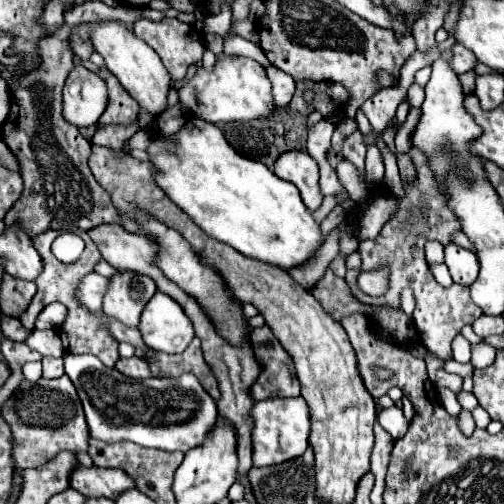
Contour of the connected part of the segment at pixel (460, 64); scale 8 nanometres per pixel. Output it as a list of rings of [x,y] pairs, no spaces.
[[[459,43],[453,45],[453,57],[451,57],[449,65],[453,65],[453,71],[457,75],[461,75],[465,71],[471,71],[473,65],[475,65],[475,61],[477,61],[475,55],[471,51],[467,51],[463,45],[459,45]]]

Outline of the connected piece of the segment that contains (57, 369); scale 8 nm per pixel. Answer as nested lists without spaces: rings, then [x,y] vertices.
[[[43,357],[43,379],[57,379],[63,375],[63,359]]]

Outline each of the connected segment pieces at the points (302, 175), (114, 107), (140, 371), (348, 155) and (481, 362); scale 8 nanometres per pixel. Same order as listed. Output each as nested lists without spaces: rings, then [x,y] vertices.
[[[287,151],[283,153],[273,167],[273,173],[279,179],[291,181],[299,193],[303,203],[309,211],[315,211],[321,205],[321,191],[319,191],[319,167],[317,161],[307,151]]]
[[[109,75],[105,79],[107,89],[109,89],[109,103],[105,113],[101,115],[101,123],[131,123],[137,119],[139,113],[139,105],[137,101],[121,87],[121,83],[117,81],[115,75]]]
[[[133,355],[129,359],[123,359],[121,357],[117,361],[115,369],[121,371],[123,375],[127,375],[127,377],[133,377],[133,379],[147,379],[147,377],[151,377],[151,371],[149,371],[147,361],[143,357],[137,357],[137,355]]]
[[[359,129],[345,139],[343,143],[343,155],[345,159],[349,159],[363,175],[363,165],[365,165],[365,143],[363,141],[363,133]]]
[[[477,343],[477,345],[471,345],[471,365],[475,369],[483,369],[483,367],[489,367],[495,359],[495,347],[487,345],[487,343]]]

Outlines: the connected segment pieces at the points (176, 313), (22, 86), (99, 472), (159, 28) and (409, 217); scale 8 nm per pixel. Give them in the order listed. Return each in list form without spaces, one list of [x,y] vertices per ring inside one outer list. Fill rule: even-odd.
[[[155,293],[145,305],[139,331],[147,347],[165,353],[181,353],[191,343],[195,331],[183,309],[165,293]]]
[[[85,1],[81,5],[73,5],[67,13],[65,13],[65,23],[63,27],[53,33],[51,37],[41,37],[35,47],[37,53],[41,57],[41,67],[33,69],[29,73],[25,73],[23,77],[17,79],[17,83],[11,83],[11,111],[9,117],[5,119],[3,127],[1,127],[1,137],[7,141],[7,145],[11,147],[11,151],[15,153],[15,157],[19,159],[21,165],[21,177],[25,183],[25,189],[21,193],[21,199],[17,199],[17,203],[7,211],[5,215],[5,225],[19,225],[27,235],[35,237],[39,233],[43,233],[45,229],[65,229],[65,227],[79,227],[79,229],[93,229],[97,225],[105,225],[105,223],[117,223],[121,225],[121,217],[117,213],[117,209],[111,203],[109,193],[95,181],[93,173],[87,167],[87,157],[91,153],[91,143],[87,139],[81,137],[81,133],[77,131],[77,127],[69,125],[63,115],[61,115],[61,91],[63,91],[63,83],[69,75],[69,71],[75,67],[73,65],[73,51],[67,43],[69,33],[75,25],[81,23],[91,23],[93,19],[103,19],[103,17],[113,17],[121,23],[135,23],[139,19],[139,11],[135,9],[125,9],[121,5],[117,7],[107,7],[101,1]]]
[[[77,465],[69,475],[69,485],[75,491],[81,491],[85,497],[107,497],[115,499],[121,491],[135,487],[133,479],[121,469],[103,469],[103,467],[85,467]]]
[[[139,19],[133,31],[157,51],[173,81],[183,79],[189,65],[199,63],[205,51],[205,41],[201,33],[187,23],[181,23],[179,19]]]
[[[411,147],[407,151],[411,157],[417,177],[413,183],[403,181],[403,197],[397,197],[397,211],[395,215],[383,225],[379,235],[375,239],[359,241],[359,255],[363,261],[361,269],[349,269],[345,281],[349,283],[353,295],[361,299],[361,303],[367,305],[389,305],[389,307],[401,307],[401,291],[405,287],[413,289],[415,293],[415,309],[413,322],[416,326],[419,339],[427,351],[431,351],[439,359],[452,359],[451,343],[455,335],[460,333],[461,327],[467,323],[473,323],[483,311],[471,303],[469,287],[453,285],[449,289],[441,287],[433,273],[429,271],[429,265],[425,261],[425,243],[427,241],[439,241],[441,245],[451,243],[451,235],[455,231],[461,231],[461,223],[457,223],[457,217],[453,211],[449,211],[449,205],[445,203],[445,195],[437,191],[437,183],[433,183],[433,171],[429,171],[429,165],[425,163],[425,155],[417,151],[417,147]],[[381,265],[389,265],[391,269],[391,285],[389,291],[383,297],[369,297],[357,287],[357,275],[361,271],[371,271]]]

